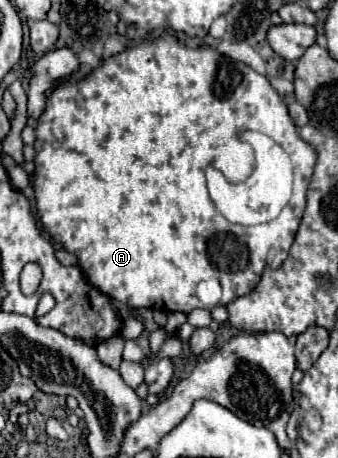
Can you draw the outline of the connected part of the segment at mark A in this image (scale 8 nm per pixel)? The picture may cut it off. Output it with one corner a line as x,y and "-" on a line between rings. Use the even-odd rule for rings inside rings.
163,33
159,39
147,39
135,47
129,47
117,55
111,55
109,59
103,59
101,65
95,71
91,71
87,77
83,77
81,81
63,81
61,85
57,85
45,101
45,111
37,119
33,147
35,147
33,189
35,189
36,216
41,222
42,229
50,235
51,240
61,245
65,251
73,253
77,257
81,269
85,271
87,279
101,293
109,295
111,299
119,301
121,305
135,307
135,309
149,307
149,309
159,309
159,311
183,311
183,313
191,313
193,309
203,308
202,302
196,295
199,283
218,283
222,289
219,305
227,305
235,297
241,297
241,295
247,295
249,291
253,291
253,287
261,279
265,265
271,265
273,269
277,269
287,259
289,247
295,239
295,233
301,223
301,215
305,211
305,193
307,193
309,179
313,175
313,167
317,161
317,153
313,151
313,147
309,143
305,143
299,137
295,123
291,121
291,117
287,113
285,101
275,93
275,89
271,87
271,83
265,75
253,71
249,65
245,65
241,61
235,61
231,57
217,53
211,47
191,49
187,45
181,45
169,33

